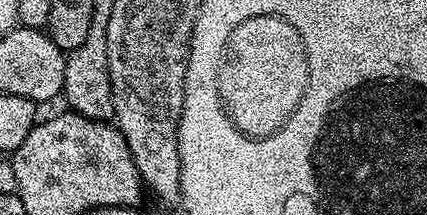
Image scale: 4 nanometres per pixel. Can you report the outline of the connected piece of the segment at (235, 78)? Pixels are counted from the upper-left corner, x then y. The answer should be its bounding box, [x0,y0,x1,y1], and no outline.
[215,16,309,138]

